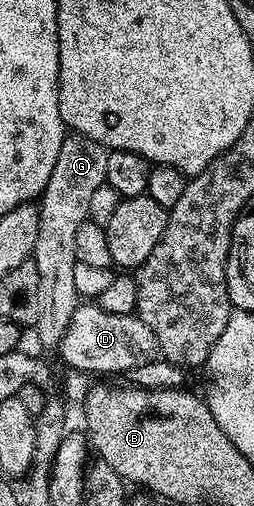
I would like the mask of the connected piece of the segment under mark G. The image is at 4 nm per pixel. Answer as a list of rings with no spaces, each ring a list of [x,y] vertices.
[[[68,134],[61,145],[61,153],[57,153],[57,165],[53,165],[53,177],[49,177],[49,185],[45,185],[39,203],[39,228],[37,229],[37,245],[33,252],[33,258],[37,265],[37,321],[33,328],[33,334],[39,338],[43,347],[58,348],[59,342],[65,337],[65,329],[69,329],[69,321],[73,313],[81,305],[81,296],[73,285],[73,269],[76,265],[77,253],[76,238],[77,229],[83,223],[88,222],[89,201],[92,194],[107,181],[107,153],[108,148],[102,147],[97,141],[93,141],[84,135]]]

